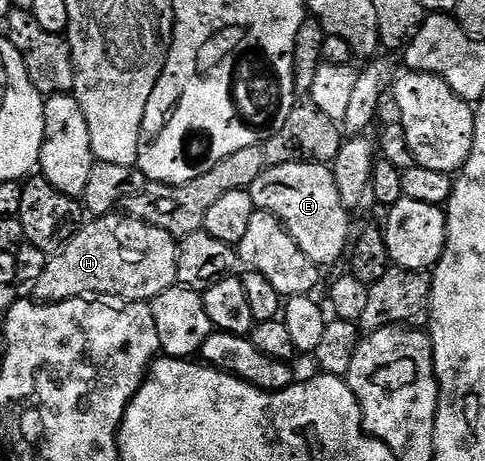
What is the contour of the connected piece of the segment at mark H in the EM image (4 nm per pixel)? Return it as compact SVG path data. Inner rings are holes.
M123 212L92 218L80 227L59 254L49 257L46 272L42 272L34 284L35 301L43 304L85 296L107 296L125 303L148 302L166 292L166 288L177 285L179 251L174 235L153 222L143 222Z

